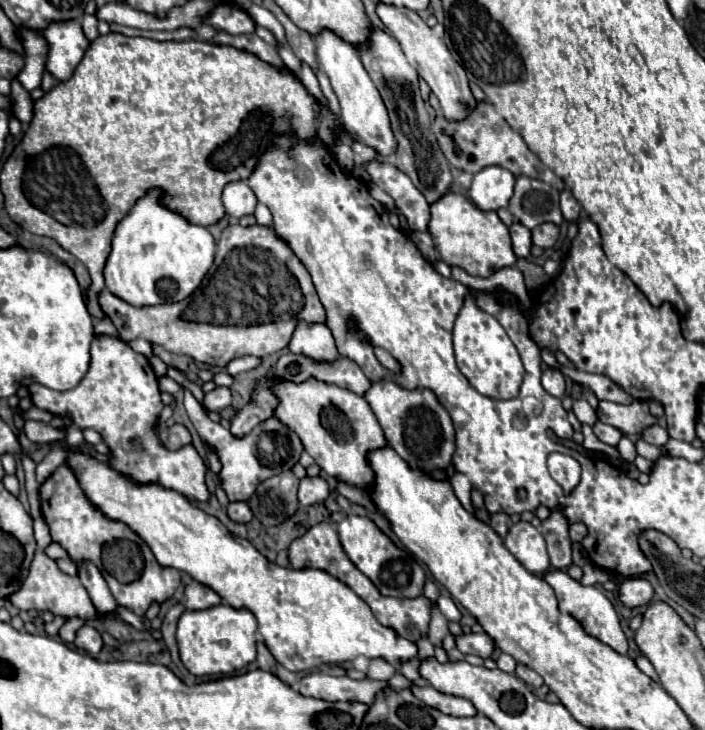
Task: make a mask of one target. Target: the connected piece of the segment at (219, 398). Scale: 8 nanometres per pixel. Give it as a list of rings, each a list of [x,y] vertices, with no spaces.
[[[217,386],[213,392],[205,394],[205,398],[203,398],[203,406],[213,412],[219,412],[219,410],[227,408],[229,404],[231,404],[231,392],[225,386]]]

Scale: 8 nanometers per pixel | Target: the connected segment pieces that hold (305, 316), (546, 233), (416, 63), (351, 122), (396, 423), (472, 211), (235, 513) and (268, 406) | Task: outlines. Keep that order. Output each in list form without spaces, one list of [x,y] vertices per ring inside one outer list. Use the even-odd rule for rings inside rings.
[[[239,224],[227,226],[217,242],[215,264],[207,276],[207,282],[185,302],[137,308],[105,288],[99,294],[99,304],[115,324],[121,340],[131,342],[135,338],[145,338],[147,342],[159,344],[169,352],[191,356],[193,360],[215,368],[223,368],[231,360],[247,354],[267,356],[287,348],[299,322],[325,322],[325,308],[307,268],[297,260],[293,250],[281,238],[277,238],[273,228],[263,228],[257,224],[249,228]],[[261,286],[265,300],[269,298],[269,306],[261,298]],[[247,290],[251,290],[253,300],[241,302],[237,310],[231,308],[231,298],[249,298]],[[207,304],[213,312],[209,318],[205,316]],[[245,308],[249,308],[249,324],[217,324],[217,312],[241,312],[239,318],[247,320],[247,316],[243,316]]]
[[[541,224],[531,230],[531,238],[533,238],[533,244],[543,250],[553,248],[559,238],[559,228],[555,224]]]
[[[379,4],[377,6],[377,14],[381,18],[381,22],[385,24],[385,28],[397,36],[409,64],[419,72],[419,76],[429,84],[431,92],[439,98],[441,104],[441,114],[445,120],[449,122],[463,122],[469,118],[469,114],[477,108],[477,100],[469,88],[469,80],[465,74],[465,68],[451,56],[451,52],[445,48],[441,36],[438,35],[438,29],[444,29],[443,25],[429,27],[417,12],[409,10],[409,8],[397,8],[397,6],[387,6],[387,4]]]
[[[323,28],[319,34],[313,36],[315,40],[315,54],[319,68],[329,76],[333,92],[339,98],[341,104],[341,120],[347,130],[357,132],[359,140],[371,148],[375,148],[379,154],[389,156],[393,148],[397,146],[393,140],[393,132],[389,128],[389,116],[385,112],[385,104],[381,100],[381,94],[377,92],[375,84],[371,82],[369,74],[365,72],[361,58],[357,56],[357,50],[353,44],[339,38],[333,30]]]
[[[373,382],[365,400],[369,402],[375,418],[379,418],[389,446],[393,446],[405,462],[425,472],[447,470],[455,452],[455,430],[451,416],[431,390],[417,388],[409,392],[393,382]]]
[[[447,192],[437,202],[431,204],[429,234],[445,264],[459,266],[471,276],[487,278],[499,268],[513,266],[517,260],[511,250],[509,230],[499,220],[497,212],[479,210],[467,196],[457,192]]]
[[[229,502],[227,514],[229,514],[229,518],[235,520],[235,522],[249,522],[249,520],[253,518],[251,508],[247,506],[247,502]]]
[[[259,382],[253,392],[253,400],[241,412],[237,412],[235,420],[231,420],[231,434],[235,438],[247,436],[259,422],[271,418],[275,404],[277,400],[269,392],[269,382]]]

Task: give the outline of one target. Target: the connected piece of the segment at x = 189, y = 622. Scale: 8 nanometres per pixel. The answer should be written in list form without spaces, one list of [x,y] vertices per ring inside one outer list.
[[[217,604],[207,610],[185,610],[177,624],[177,644],[181,662],[195,676],[233,674],[255,660],[257,620],[247,608]]]

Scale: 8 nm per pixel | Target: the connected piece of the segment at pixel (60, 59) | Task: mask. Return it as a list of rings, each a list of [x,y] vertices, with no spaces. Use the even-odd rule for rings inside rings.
[[[61,20],[51,22],[47,28],[37,30],[47,42],[47,60],[45,70],[55,80],[69,80],[75,66],[81,62],[89,48],[89,40],[81,28],[79,20]]]

